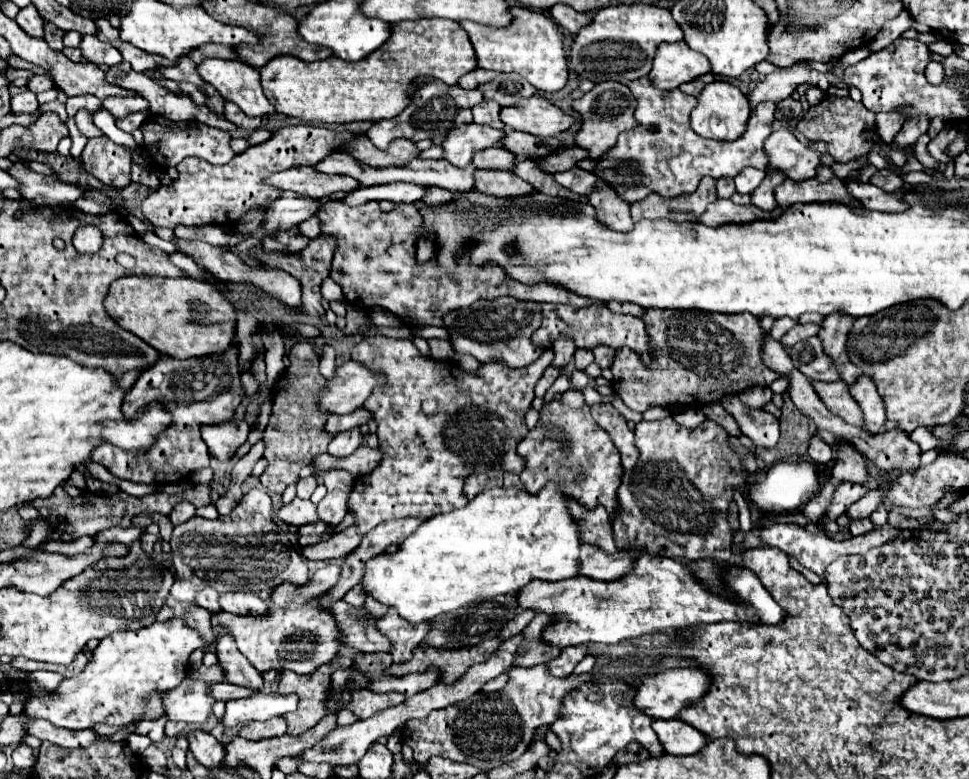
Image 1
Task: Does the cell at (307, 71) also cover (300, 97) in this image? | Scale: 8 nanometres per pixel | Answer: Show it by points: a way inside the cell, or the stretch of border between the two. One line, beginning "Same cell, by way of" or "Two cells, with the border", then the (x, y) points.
Same cell, by way of (299, 95)

